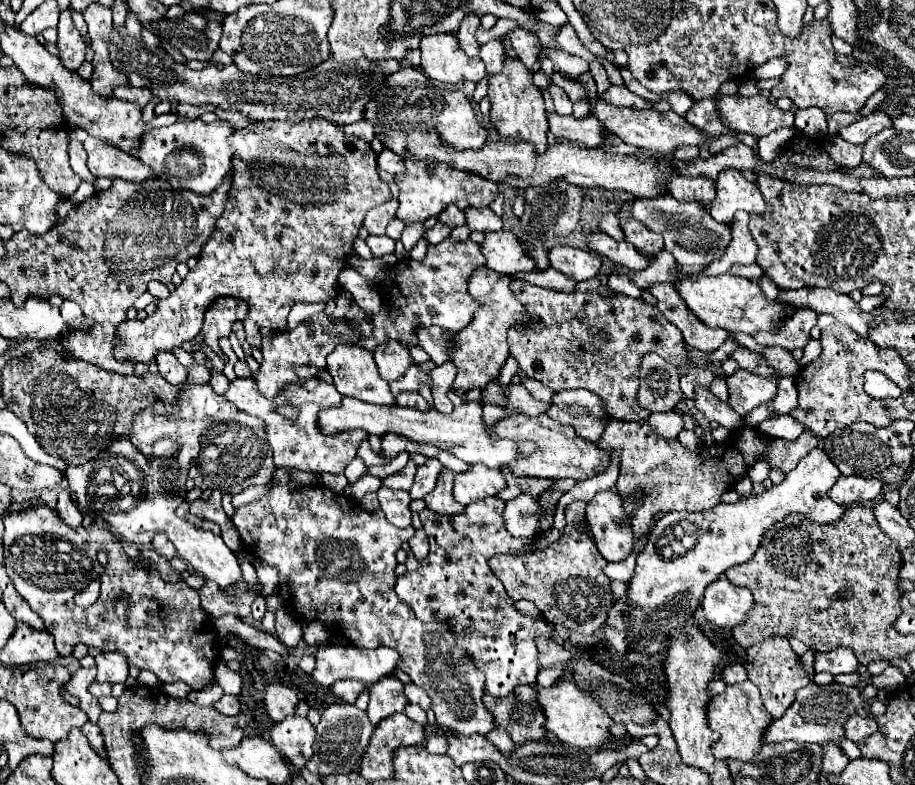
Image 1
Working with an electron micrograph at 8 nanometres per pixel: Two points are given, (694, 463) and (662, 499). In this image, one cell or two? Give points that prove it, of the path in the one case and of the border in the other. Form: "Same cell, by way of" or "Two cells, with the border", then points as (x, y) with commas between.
Same cell, by way of (679, 490)

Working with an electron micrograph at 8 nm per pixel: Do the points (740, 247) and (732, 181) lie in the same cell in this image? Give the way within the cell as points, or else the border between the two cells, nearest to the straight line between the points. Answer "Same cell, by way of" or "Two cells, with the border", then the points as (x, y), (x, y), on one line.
Two cells, with the border (731, 226), (731, 224), (734, 222), (734, 217), (737, 212), (740, 212), (742, 210), (746, 213), (749, 213), (751, 216)

